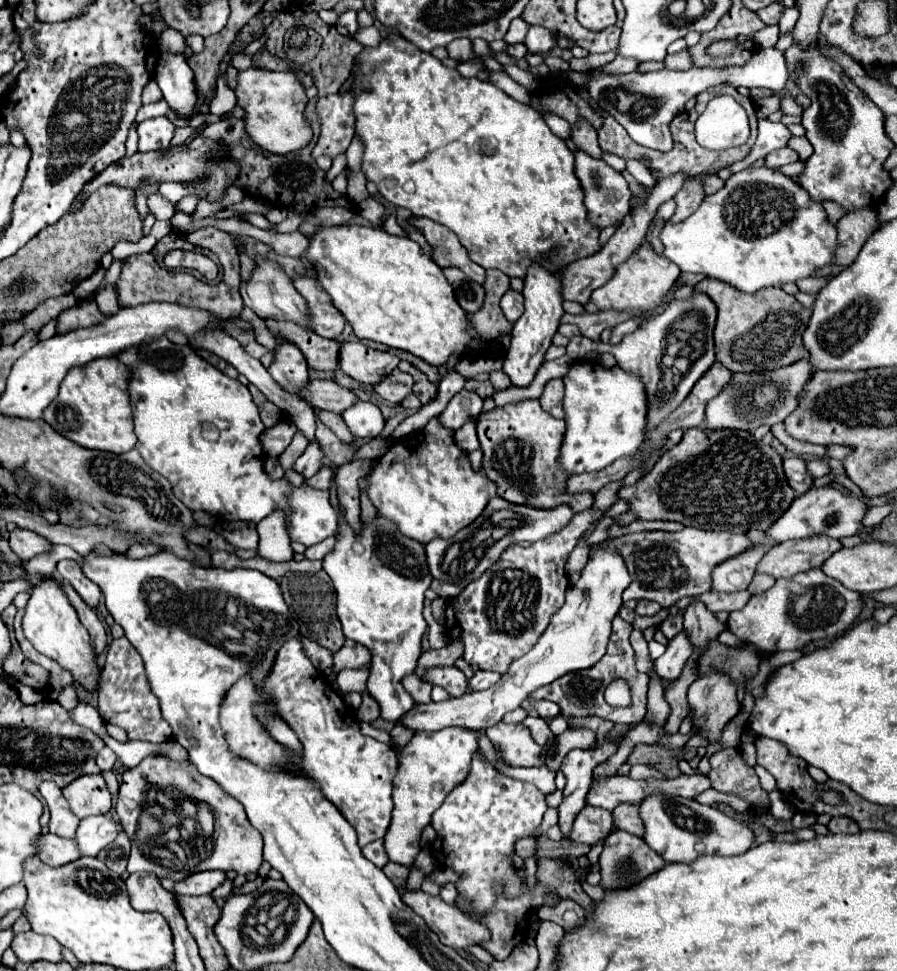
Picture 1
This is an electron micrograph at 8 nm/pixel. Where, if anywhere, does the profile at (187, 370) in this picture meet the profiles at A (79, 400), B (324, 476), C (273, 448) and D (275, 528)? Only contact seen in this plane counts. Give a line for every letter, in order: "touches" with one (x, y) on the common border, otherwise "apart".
A: touches (128, 398)
B: touches (315, 488)
C: touches (259, 442)
D: touches (284, 519)

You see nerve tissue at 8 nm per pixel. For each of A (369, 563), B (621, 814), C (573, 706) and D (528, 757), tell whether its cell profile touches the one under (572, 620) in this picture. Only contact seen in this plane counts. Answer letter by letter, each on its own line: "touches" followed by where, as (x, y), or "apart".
A: touches (408, 712)
B: apart
C: touches (581, 669)
D: touches (493, 725)

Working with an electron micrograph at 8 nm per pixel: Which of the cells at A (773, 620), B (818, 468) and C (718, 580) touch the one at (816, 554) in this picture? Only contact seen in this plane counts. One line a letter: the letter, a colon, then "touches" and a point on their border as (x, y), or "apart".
A: touches (799, 573)
B: apart
C: touches (762, 558)

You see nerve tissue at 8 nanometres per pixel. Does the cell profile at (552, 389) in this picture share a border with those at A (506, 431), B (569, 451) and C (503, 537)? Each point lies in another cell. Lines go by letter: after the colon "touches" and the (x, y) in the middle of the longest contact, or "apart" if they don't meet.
A: touches (547, 411)
B: touches (562, 399)
C: apart

